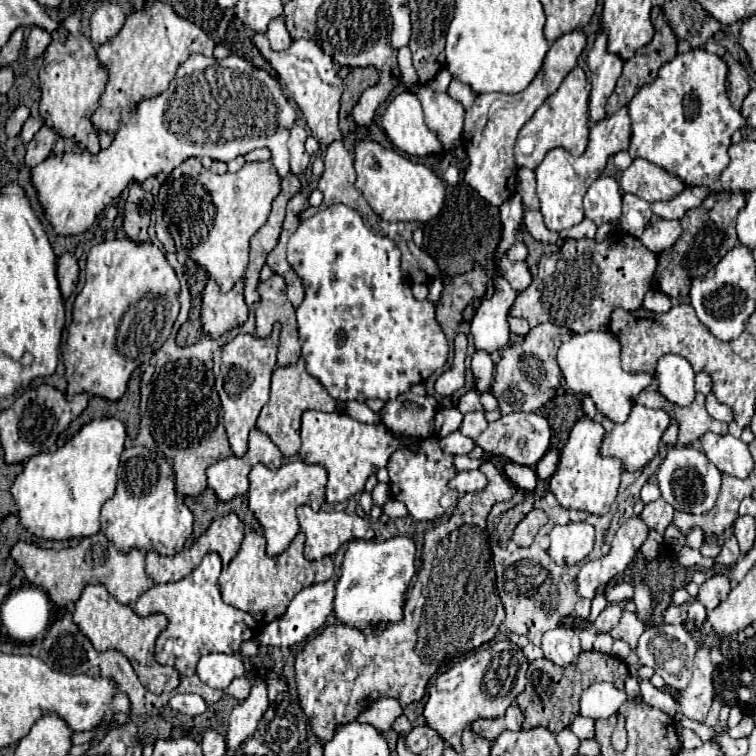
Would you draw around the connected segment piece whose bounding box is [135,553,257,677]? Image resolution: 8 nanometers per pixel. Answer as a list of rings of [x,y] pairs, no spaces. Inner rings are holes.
[[[207,553],[201,565],[187,577],[175,583],[153,585],[135,601],[135,613],[147,617],[151,613],[163,613],[169,619],[165,631],[161,631],[155,645],[155,659],[161,665],[175,667],[181,675],[191,677],[197,661],[209,653],[239,654],[241,643],[249,641],[257,633],[257,621],[227,603],[223,603],[218,579],[222,570],[219,553]]]

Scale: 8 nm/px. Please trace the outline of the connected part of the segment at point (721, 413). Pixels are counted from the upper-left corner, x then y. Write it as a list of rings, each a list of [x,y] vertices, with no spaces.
[[[715,393],[707,395],[707,413],[717,421],[725,421],[725,423],[733,421],[733,411],[725,403],[719,403]]]

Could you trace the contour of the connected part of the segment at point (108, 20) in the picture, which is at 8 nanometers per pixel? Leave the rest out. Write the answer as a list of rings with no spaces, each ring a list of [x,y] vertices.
[[[103,3],[101,7],[95,9],[95,13],[91,15],[91,39],[95,45],[103,45],[103,41],[111,39],[115,33],[119,33],[119,29],[123,27],[125,21],[125,13],[119,5],[111,5],[111,3]]]

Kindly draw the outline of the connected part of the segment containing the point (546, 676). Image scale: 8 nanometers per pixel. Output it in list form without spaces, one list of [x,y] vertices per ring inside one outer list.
[[[581,651],[577,661],[567,665],[567,667],[559,667],[545,657],[531,661],[529,671],[527,671],[525,691],[517,697],[517,705],[521,707],[521,711],[525,715],[523,729],[547,727],[551,733],[559,733],[561,729],[569,727],[569,723],[577,715],[581,693],[589,685],[593,685],[597,681],[609,681],[617,689],[623,689],[623,683],[627,679],[627,675],[629,675],[627,665],[621,659],[599,653],[599,651]]]

